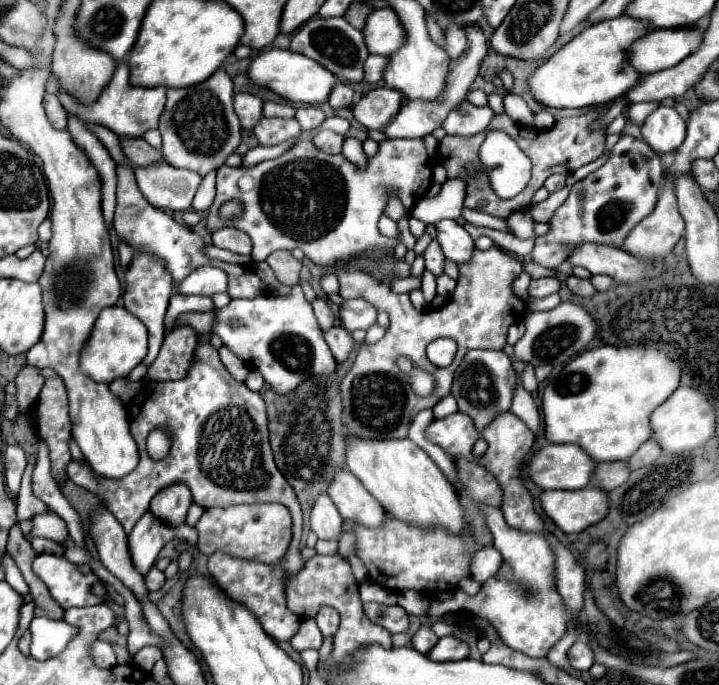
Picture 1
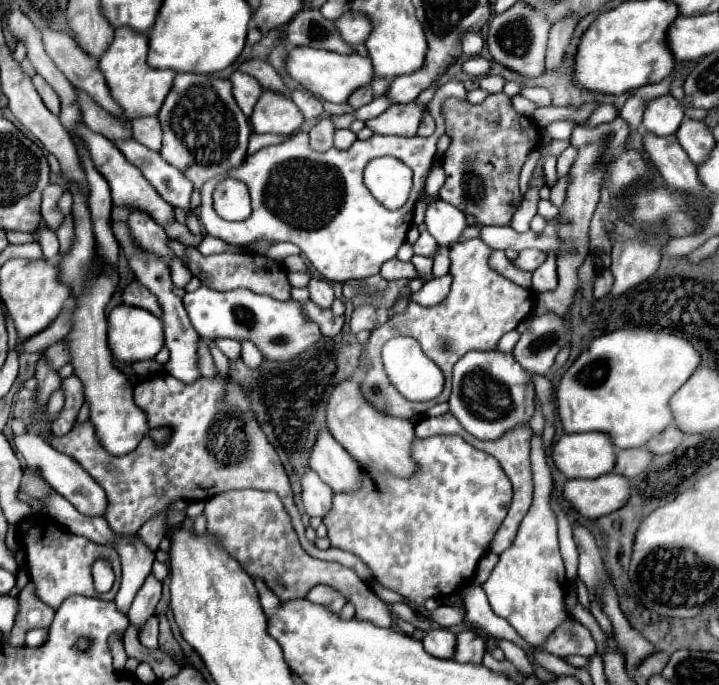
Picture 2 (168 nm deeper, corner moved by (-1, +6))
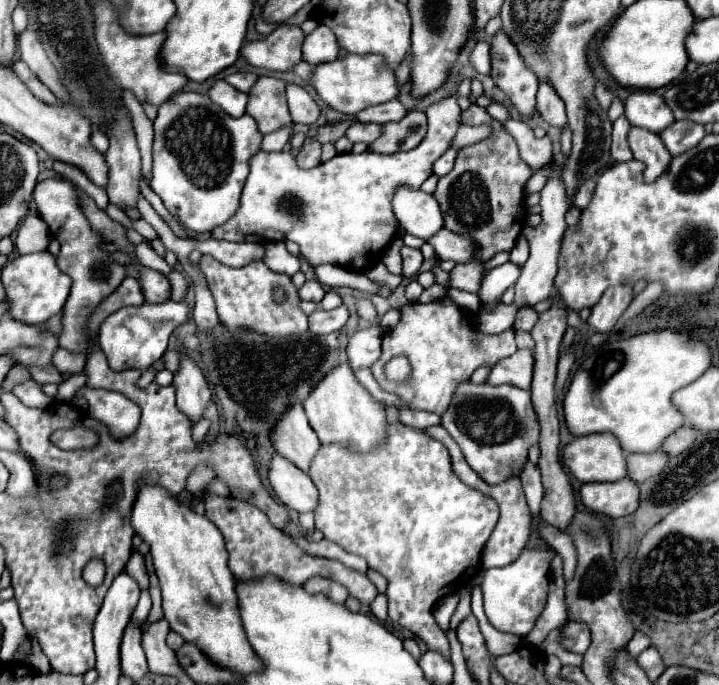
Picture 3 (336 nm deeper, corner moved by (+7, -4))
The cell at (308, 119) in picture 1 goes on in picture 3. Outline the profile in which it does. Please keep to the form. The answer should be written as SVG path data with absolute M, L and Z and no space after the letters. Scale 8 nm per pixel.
M287 85L287 103L293 123L313 125L319 117L319 107L313 97L299 85Z

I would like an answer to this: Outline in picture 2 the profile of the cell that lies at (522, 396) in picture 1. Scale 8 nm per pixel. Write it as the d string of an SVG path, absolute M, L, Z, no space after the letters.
M541 437L531 439L531 465L533 465L533 505L519 525L513 545L499 557L491 577L483 585L491 609L509 621L509 625L535 649L541 649L549 633L565 621L567 613L563 607L565 597L565 567L559 553L557 521L551 511L549 493L553 487L551 469L541 449Z

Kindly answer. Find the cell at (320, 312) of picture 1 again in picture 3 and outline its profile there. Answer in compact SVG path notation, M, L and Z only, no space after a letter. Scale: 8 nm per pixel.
M305 281L305 285L299 289L299 297L305 301L313 301L313 303L321 303L325 291L321 287L319 281Z

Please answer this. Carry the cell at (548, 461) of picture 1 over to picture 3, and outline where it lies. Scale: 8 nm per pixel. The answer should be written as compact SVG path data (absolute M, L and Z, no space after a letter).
M611 433L577 437L563 447L563 465L579 483L619 481L625 477L625 453Z

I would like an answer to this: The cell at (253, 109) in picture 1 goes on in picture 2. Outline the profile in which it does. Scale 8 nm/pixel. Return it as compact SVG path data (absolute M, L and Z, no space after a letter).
M235 71L229 77L229 81L233 85L233 97L235 97L237 105L241 107L241 111L245 115L251 115L261 91L263 91L261 85L251 75L245 75L245 73L239 73L239 71Z

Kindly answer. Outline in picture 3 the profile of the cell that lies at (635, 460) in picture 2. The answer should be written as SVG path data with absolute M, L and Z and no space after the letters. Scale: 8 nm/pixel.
M663 451L627 455L627 477L635 483L643 483L651 475L657 475L665 467L667 459L669 457L663 455Z

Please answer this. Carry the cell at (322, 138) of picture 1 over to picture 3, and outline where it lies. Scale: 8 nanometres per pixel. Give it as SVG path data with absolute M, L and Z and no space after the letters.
M317 139L307 141L301 151L297 153L297 163L303 169L313 169L321 163L321 143Z

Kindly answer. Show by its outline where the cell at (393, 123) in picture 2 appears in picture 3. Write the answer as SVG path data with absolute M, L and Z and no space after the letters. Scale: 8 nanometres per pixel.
M353 123L349 129L347 129L347 137L349 141L357 143L357 141L363 141L367 145L371 145L383 131L383 125L379 123Z

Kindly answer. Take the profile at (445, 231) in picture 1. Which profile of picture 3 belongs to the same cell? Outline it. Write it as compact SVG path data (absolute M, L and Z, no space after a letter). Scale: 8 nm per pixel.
M397 187L395 199L393 199L393 211L395 211L395 217L399 219L399 223L407 229L407 233L411 233L423 241L431 239L433 235L437 235L443 229L443 213L439 209L439 203L435 201L433 195L427 195L421 189L411 191L407 187Z

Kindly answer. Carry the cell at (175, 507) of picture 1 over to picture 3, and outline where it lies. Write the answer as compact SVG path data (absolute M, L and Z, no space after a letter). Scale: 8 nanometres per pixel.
M133 551L129 563L127 563L127 569L125 569L137 583L141 589L147 589L149 585L149 577L147 577L147 571L145 571L145 561L143 561L143 555L139 551Z

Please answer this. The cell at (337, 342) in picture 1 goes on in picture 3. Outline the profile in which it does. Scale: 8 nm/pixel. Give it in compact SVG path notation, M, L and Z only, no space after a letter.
M345 305L333 309L333 311L323 311L317 309L315 313L309 315L309 331L313 335L327 335L333 331L339 331L349 317L349 311Z

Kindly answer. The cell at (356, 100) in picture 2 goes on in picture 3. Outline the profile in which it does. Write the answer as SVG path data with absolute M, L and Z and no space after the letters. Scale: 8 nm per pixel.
M393 99L393 101L381 103L381 105L371 105L363 111L359 111L355 115L355 119L361 123L391 123L391 121L399 121L405 113L407 113L405 107L397 99Z

